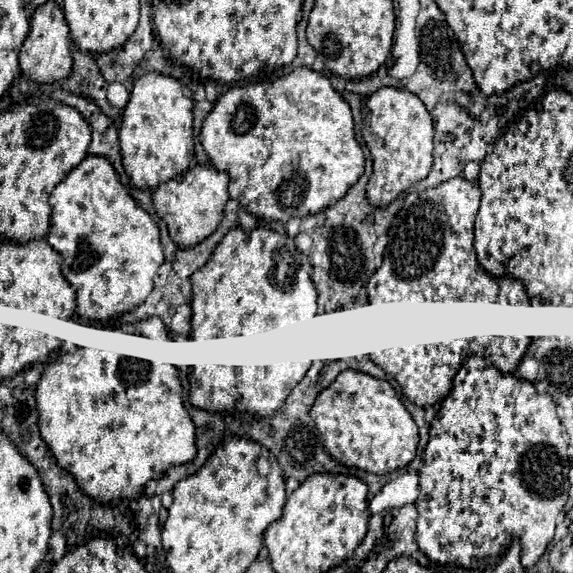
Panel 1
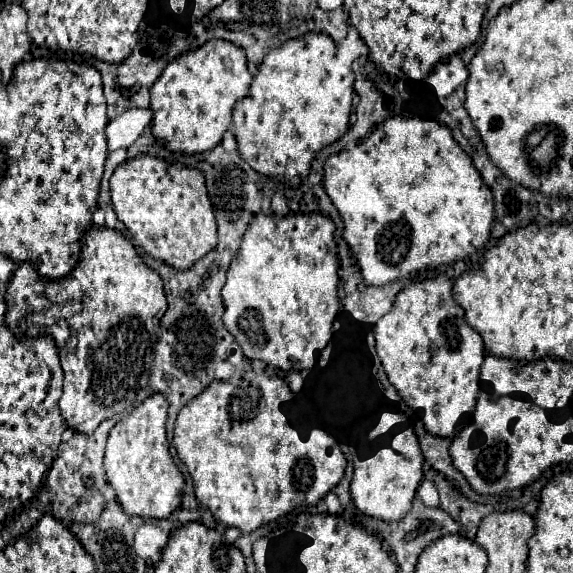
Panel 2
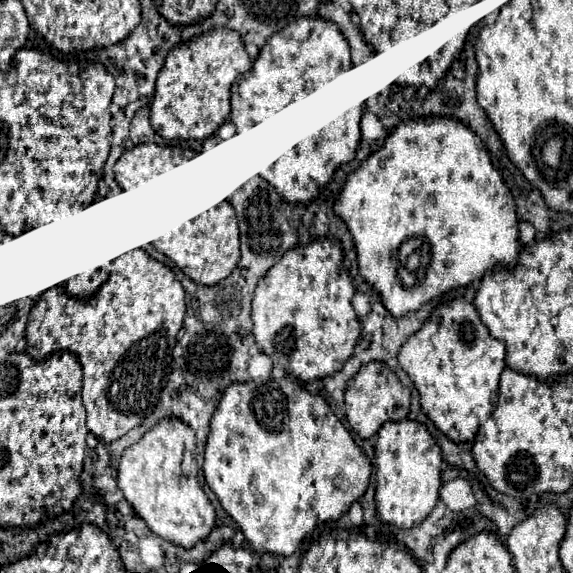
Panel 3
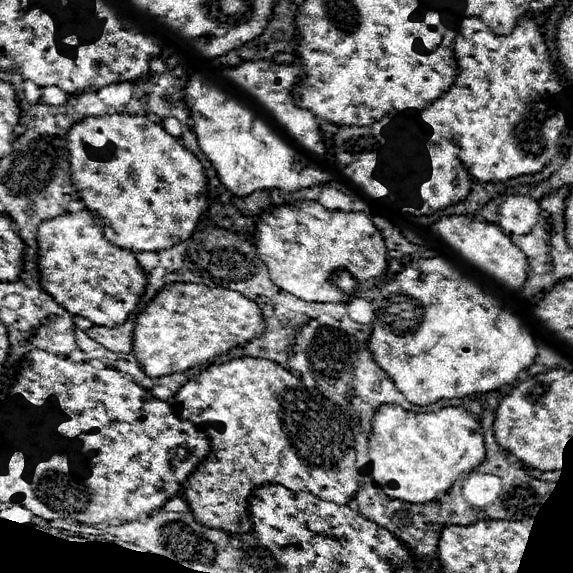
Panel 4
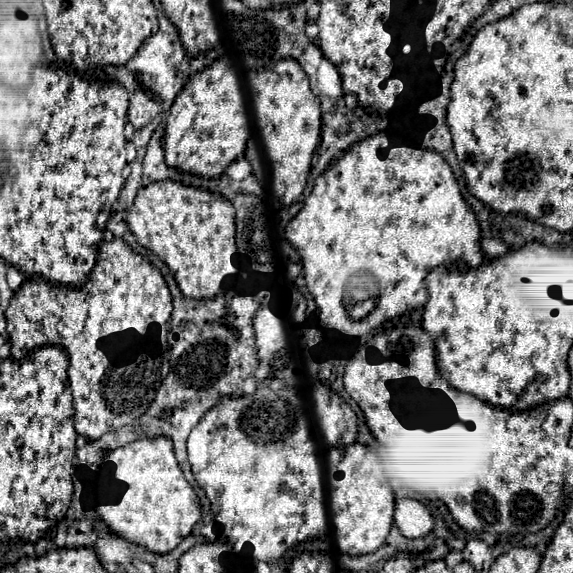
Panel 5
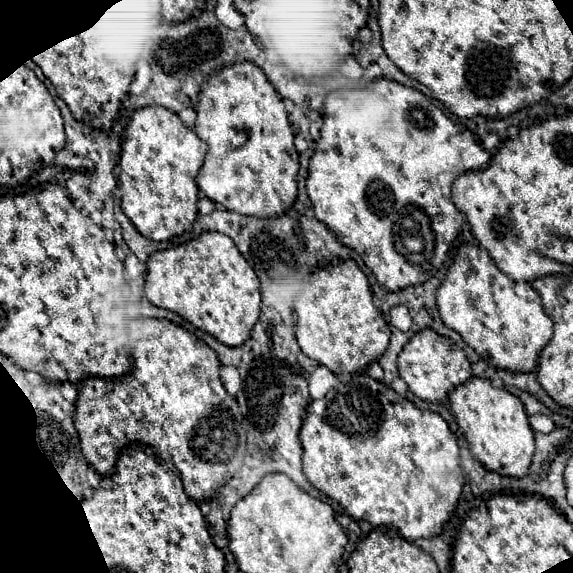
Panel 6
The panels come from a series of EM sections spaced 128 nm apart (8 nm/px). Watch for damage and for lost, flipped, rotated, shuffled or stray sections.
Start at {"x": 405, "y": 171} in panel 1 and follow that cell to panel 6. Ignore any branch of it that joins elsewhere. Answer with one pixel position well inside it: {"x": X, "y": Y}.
{"x": 282, "y": 537}

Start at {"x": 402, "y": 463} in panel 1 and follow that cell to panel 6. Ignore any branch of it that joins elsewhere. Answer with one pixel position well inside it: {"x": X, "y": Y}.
{"x": 206, "y": 279}

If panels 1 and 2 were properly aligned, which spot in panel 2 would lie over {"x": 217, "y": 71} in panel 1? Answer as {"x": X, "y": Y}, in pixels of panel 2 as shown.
{"x": 331, "y": 518}

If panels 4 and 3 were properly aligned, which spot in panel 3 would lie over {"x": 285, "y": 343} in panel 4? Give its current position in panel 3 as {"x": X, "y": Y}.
{"x": 203, "y": 317}

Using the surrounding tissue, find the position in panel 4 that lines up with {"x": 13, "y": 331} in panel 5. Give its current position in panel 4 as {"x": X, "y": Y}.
{"x": 229, "y": 526}

